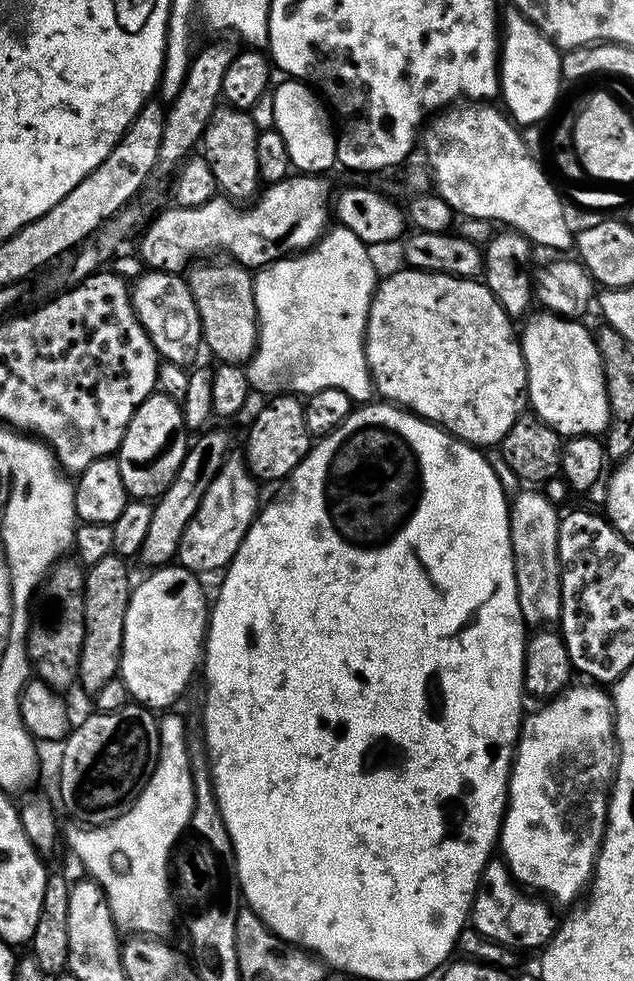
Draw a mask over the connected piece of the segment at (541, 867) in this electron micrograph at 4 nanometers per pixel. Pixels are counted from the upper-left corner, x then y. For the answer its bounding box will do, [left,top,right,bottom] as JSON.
[498,686,618,905]

